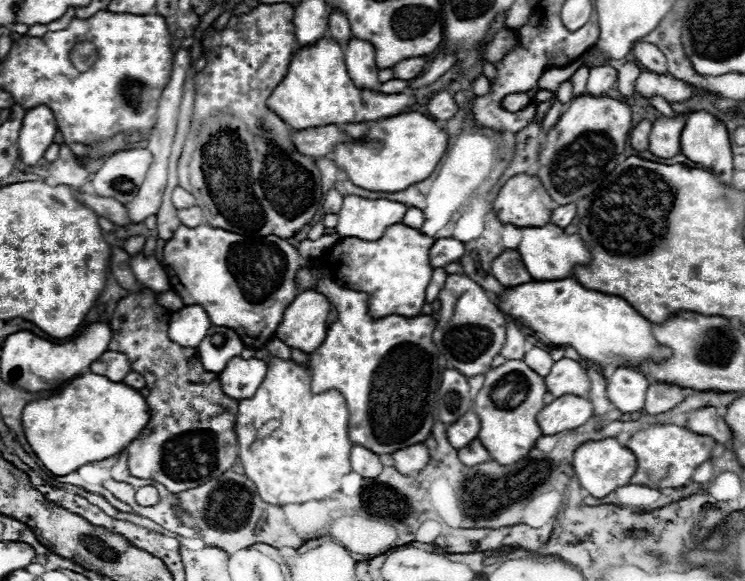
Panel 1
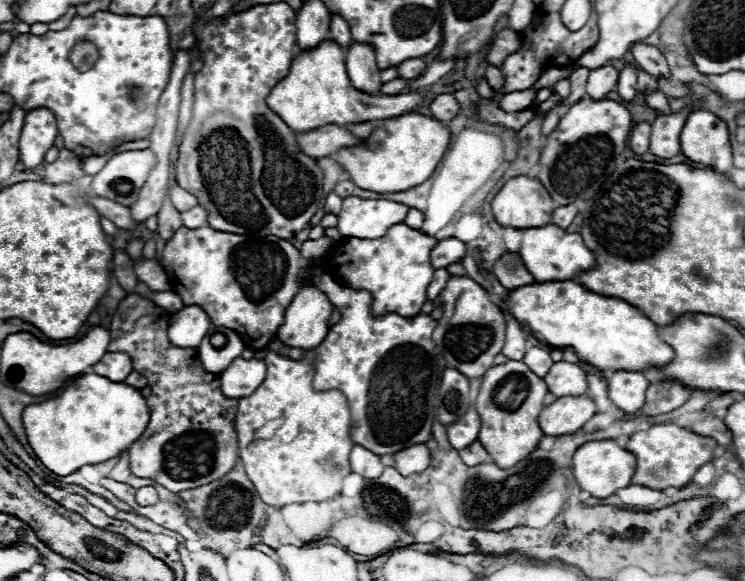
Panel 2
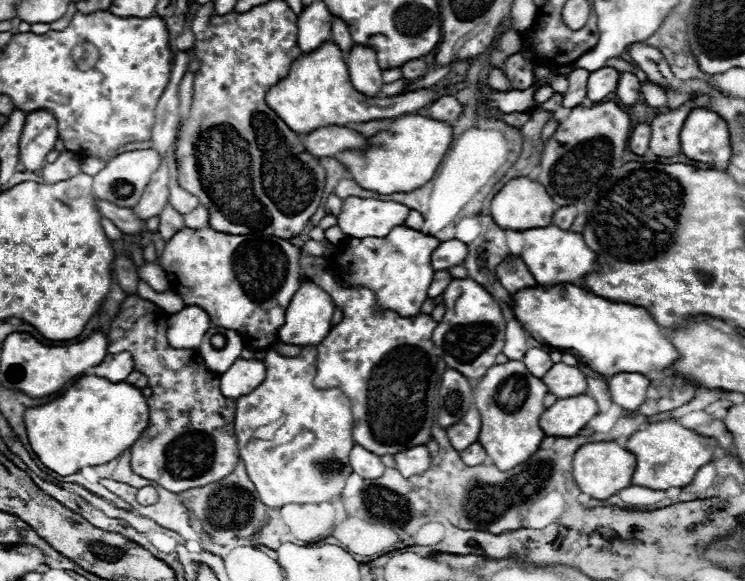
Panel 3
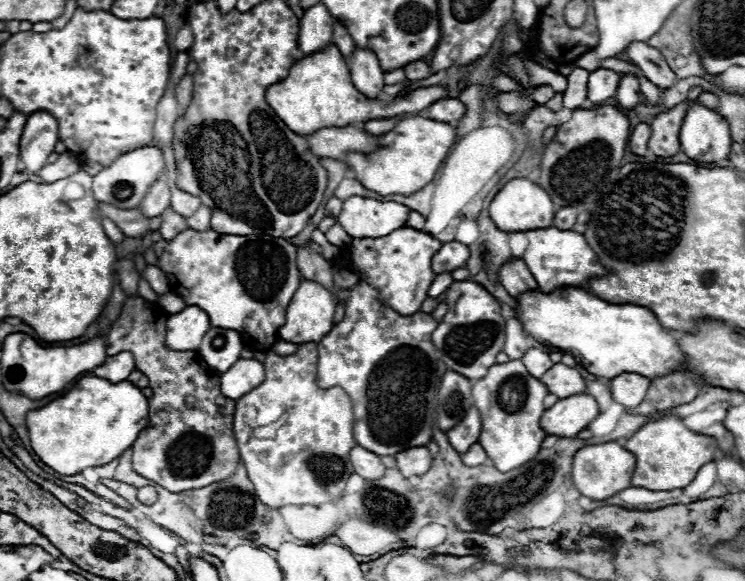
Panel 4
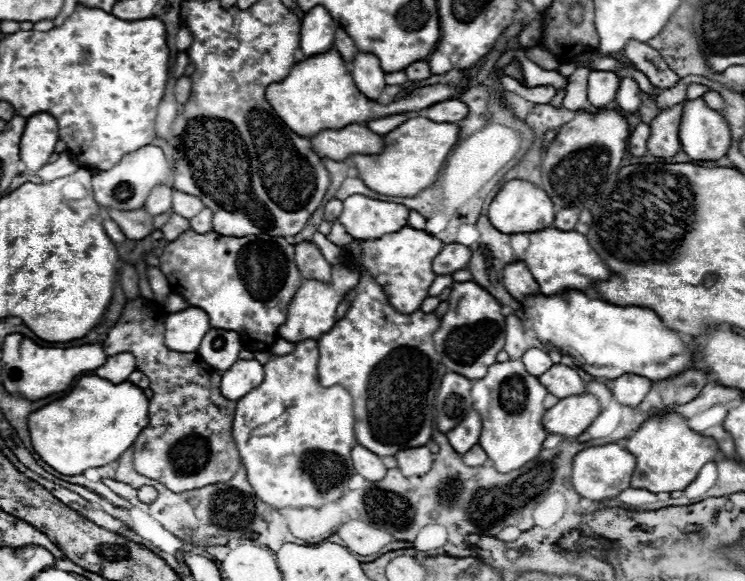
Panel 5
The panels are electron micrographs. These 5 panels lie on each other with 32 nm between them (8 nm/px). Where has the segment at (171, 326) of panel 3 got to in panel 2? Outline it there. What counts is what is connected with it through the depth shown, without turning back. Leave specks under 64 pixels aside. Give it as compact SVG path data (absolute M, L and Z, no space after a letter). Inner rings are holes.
M184 306L170 316L168 338L180 348L198 348L210 328L210 318L200 306Z

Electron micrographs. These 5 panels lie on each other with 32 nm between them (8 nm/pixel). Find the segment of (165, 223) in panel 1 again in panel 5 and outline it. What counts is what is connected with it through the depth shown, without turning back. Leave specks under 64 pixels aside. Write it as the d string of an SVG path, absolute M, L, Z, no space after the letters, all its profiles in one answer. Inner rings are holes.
M170 212L170 216L168 216L168 222L162 226L162 234L164 234L164 238L166 240L174 240L174 238L178 238L184 230L188 230L190 226L188 226L188 220L186 218L180 218L178 214L174 214L174 212Z

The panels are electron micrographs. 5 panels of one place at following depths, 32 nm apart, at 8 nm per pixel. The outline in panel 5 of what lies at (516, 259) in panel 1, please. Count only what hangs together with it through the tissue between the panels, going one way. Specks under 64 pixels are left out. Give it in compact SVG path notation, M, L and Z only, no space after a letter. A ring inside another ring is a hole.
M516 260L508 266L504 266L502 270L502 280L506 290L516 298L522 300L528 294L538 294L540 286L536 284L536 280L532 278L530 270L526 268L526 264L522 260Z

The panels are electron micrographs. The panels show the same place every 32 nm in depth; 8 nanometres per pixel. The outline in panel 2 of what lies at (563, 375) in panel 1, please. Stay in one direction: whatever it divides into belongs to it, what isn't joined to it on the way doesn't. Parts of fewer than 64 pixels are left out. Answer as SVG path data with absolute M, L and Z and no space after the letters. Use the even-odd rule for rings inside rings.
M560 360L556 362L550 372L544 376L544 382L548 384L548 390L556 396L584 396L588 392L588 380L586 372L572 362Z

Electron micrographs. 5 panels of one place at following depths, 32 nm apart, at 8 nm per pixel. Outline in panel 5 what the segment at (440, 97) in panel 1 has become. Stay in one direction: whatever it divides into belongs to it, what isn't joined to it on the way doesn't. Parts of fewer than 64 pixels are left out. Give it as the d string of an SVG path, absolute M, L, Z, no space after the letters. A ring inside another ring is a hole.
M450 98L428 108L428 118L434 122L460 122L462 118L466 118L466 114L468 106L458 98Z

